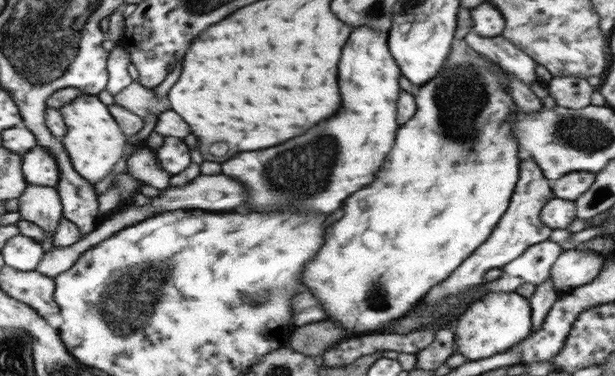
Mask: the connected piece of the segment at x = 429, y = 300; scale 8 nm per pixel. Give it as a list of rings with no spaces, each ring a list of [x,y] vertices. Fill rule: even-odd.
[[[531,158],[521,160],[519,164],[519,181],[516,181],[515,191],[512,191],[508,206],[503,215],[495,224],[493,231],[473,253],[466,257],[459,266],[441,283],[437,283],[423,298],[425,305],[439,305],[453,295],[460,295],[463,291],[469,291],[471,287],[481,285],[483,273],[489,269],[501,269],[512,259],[521,255],[527,247],[545,241],[550,237],[552,229],[541,221],[542,207],[553,198],[551,181],[547,179],[541,167]]]

